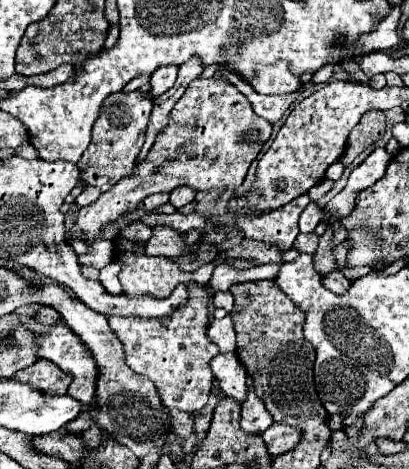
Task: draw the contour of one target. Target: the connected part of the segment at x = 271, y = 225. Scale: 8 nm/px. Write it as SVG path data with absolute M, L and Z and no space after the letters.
M307 194L295 198L295 202L289 202L287 206L281 206L277 210L271 210L259 218L237 218L237 224L243 228L245 236L257 242L273 244L281 252L289 250L299 234L297 220L305 206L311 202Z

